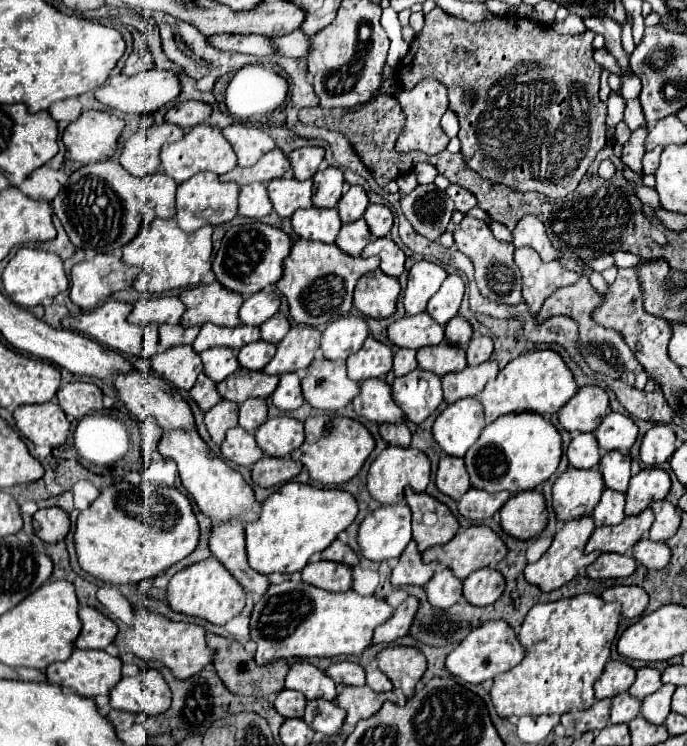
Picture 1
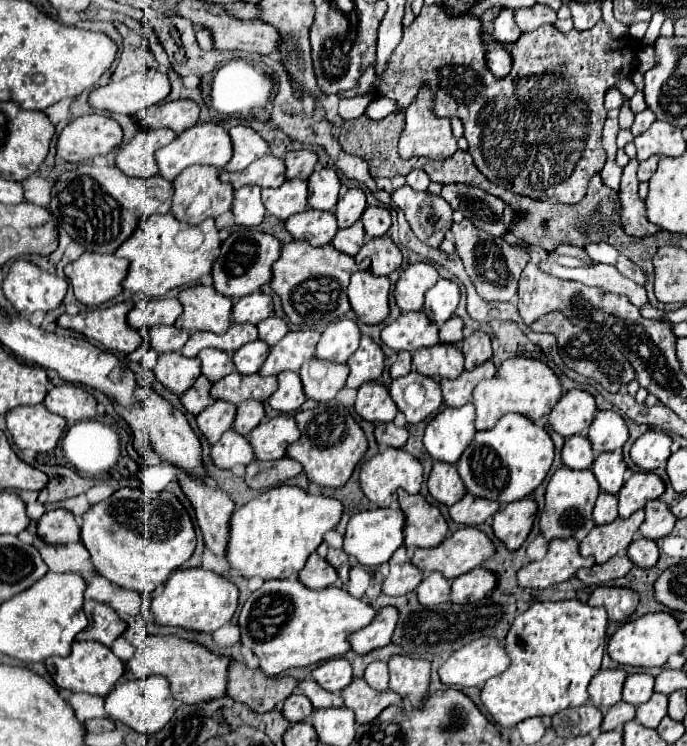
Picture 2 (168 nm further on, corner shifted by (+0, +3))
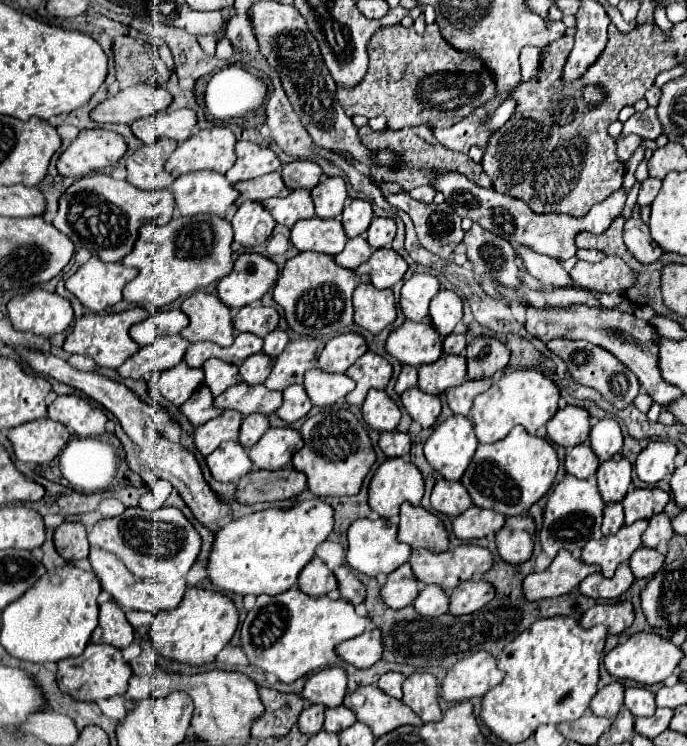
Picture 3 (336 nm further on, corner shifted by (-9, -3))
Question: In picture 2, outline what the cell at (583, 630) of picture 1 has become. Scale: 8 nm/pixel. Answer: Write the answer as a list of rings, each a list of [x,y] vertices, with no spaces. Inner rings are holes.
[[[575,599],[531,605],[513,621],[505,637],[511,663],[505,673],[483,685],[483,705],[501,727],[515,727],[535,715],[551,717],[567,707],[585,705],[589,701],[587,685],[599,671],[605,653],[605,629],[607,611],[603,607],[589,607]]]

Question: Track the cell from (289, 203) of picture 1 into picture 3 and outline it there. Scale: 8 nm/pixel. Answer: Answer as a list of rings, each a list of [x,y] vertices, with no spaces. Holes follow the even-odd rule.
[[[294,189],[288,197],[270,197],[268,201],[264,201],[264,205],[272,213],[272,217],[286,227],[292,227],[300,219],[314,217],[314,203],[310,191],[304,189]]]

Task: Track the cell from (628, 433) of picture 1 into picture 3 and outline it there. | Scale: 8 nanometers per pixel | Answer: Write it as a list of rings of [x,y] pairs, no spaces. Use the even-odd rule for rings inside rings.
[[[614,419],[598,421],[598,425],[594,425],[590,431],[590,447],[594,449],[600,461],[612,459],[622,449],[622,443],[622,429]]]

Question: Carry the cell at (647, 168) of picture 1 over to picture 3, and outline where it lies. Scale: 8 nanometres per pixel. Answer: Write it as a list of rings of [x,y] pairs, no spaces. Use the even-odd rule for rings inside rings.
[[[648,177],[644,183],[642,183],[642,187],[640,187],[640,193],[638,193],[638,203],[644,207],[644,205],[650,205],[652,201],[654,201],[654,197],[658,195],[658,191],[660,191],[660,179],[656,179],[656,177]]]

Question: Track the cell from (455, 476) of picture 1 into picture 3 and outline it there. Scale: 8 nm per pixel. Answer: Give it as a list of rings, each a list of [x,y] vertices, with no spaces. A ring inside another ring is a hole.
[[[446,479],[436,481],[430,501],[438,513],[444,513],[448,517],[456,517],[472,505],[472,499],[464,489],[464,485],[460,481],[446,481]]]

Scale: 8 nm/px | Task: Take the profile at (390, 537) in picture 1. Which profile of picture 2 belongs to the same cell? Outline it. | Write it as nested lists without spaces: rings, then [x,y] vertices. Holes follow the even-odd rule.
[[[367,509],[357,515],[353,515],[347,523],[345,543],[343,551],[351,557],[355,557],[365,567],[377,567],[391,559],[393,551],[397,551],[403,545],[403,511],[401,509]]]

